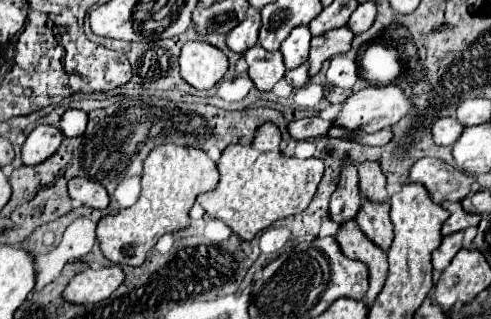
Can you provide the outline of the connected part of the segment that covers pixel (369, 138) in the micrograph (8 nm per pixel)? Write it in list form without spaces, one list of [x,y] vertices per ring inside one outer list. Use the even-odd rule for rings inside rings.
[[[334,127],[326,133],[326,137],[340,137],[340,139],[350,139],[350,141],[356,141],[360,145],[386,145],[392,135],[390,135],[390,129],[380,129],[376,133],[362,133],[362,131],[348,131],[348,129],[340,129],[340,127]]]

